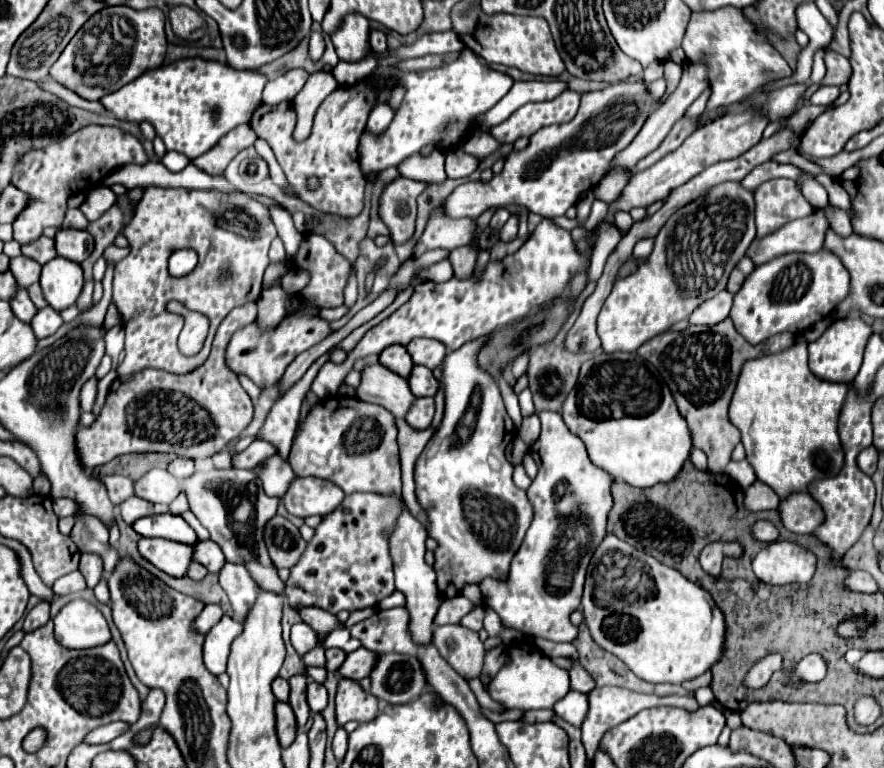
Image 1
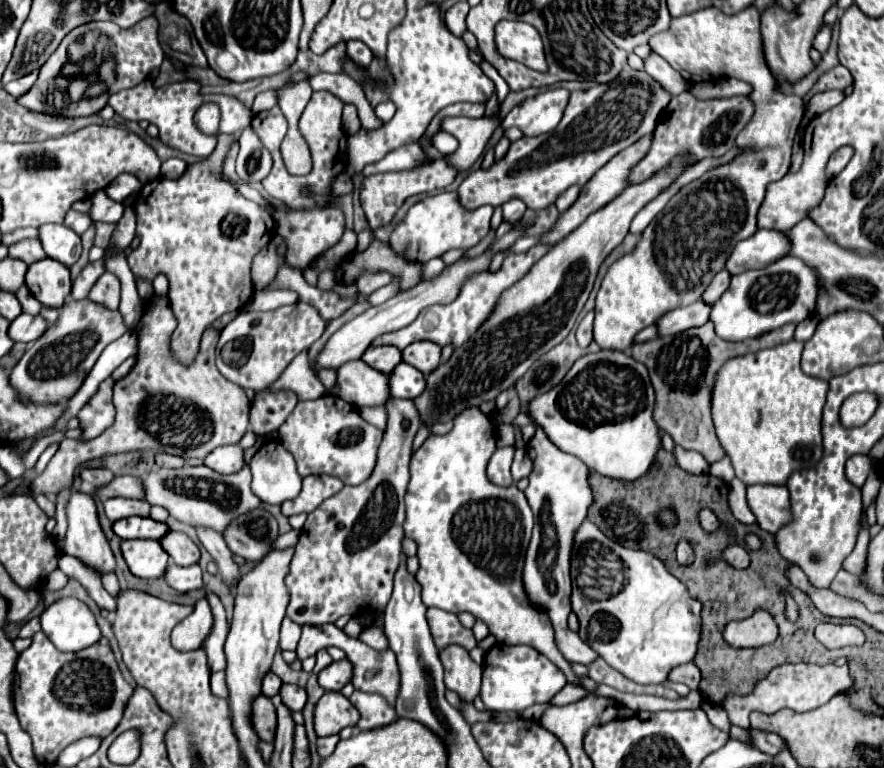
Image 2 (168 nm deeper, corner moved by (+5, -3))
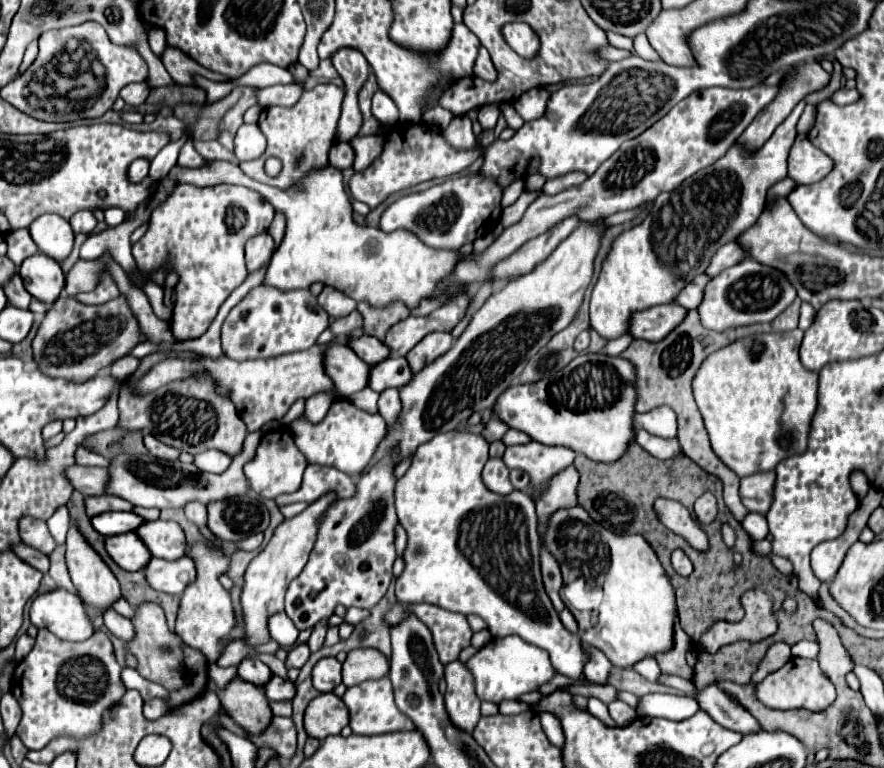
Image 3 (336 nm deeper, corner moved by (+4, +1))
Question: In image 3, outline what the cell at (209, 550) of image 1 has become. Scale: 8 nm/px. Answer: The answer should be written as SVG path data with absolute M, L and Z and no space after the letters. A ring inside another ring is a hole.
M145 521L141 527L137 527L135 533L139 539L143 539L153 557L173 561L185 555L185 533L173 521Z

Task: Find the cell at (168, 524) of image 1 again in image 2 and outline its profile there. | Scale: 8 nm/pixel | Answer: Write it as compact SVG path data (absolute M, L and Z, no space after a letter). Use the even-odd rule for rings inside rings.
M128 517L114 523L114 533L122 539L162 539L170 527L150 517Z

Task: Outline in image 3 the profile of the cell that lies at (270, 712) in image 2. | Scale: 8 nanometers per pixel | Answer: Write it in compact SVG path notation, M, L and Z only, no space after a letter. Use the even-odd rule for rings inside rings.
M209 679L205 689L215 691L221 699L221 707L225 709L225 713L251 735L259 735L273 719L265 691L253 683L233 679L227 683L227 687L219 689Z

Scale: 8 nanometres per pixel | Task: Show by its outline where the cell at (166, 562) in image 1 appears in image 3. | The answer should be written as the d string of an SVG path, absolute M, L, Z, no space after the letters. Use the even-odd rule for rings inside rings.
M121 533L105 539L105 549L111 559L125 571L141 571L149 563L151 553L135 533Z

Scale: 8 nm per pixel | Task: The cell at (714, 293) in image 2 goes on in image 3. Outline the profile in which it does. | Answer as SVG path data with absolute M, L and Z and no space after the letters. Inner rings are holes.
M697 275L691 283L687 283L687 287L681 289L681 295L677 295L675 303L685 309L697 309L703 299L703 287L707 281L709 281L707 275Z

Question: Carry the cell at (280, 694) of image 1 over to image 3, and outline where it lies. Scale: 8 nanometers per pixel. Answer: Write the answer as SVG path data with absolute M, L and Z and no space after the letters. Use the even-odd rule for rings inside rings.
M247 657L247 659L243 659L243 661L239 663L239 667L237 667L237 677L241 677L243 681L253 683L253 685L257 685L257 687L261 687L261 685L265 685L265 683L269 681L271 671L269 671L269 667L267 667L265 663L261 663L257 657Z

